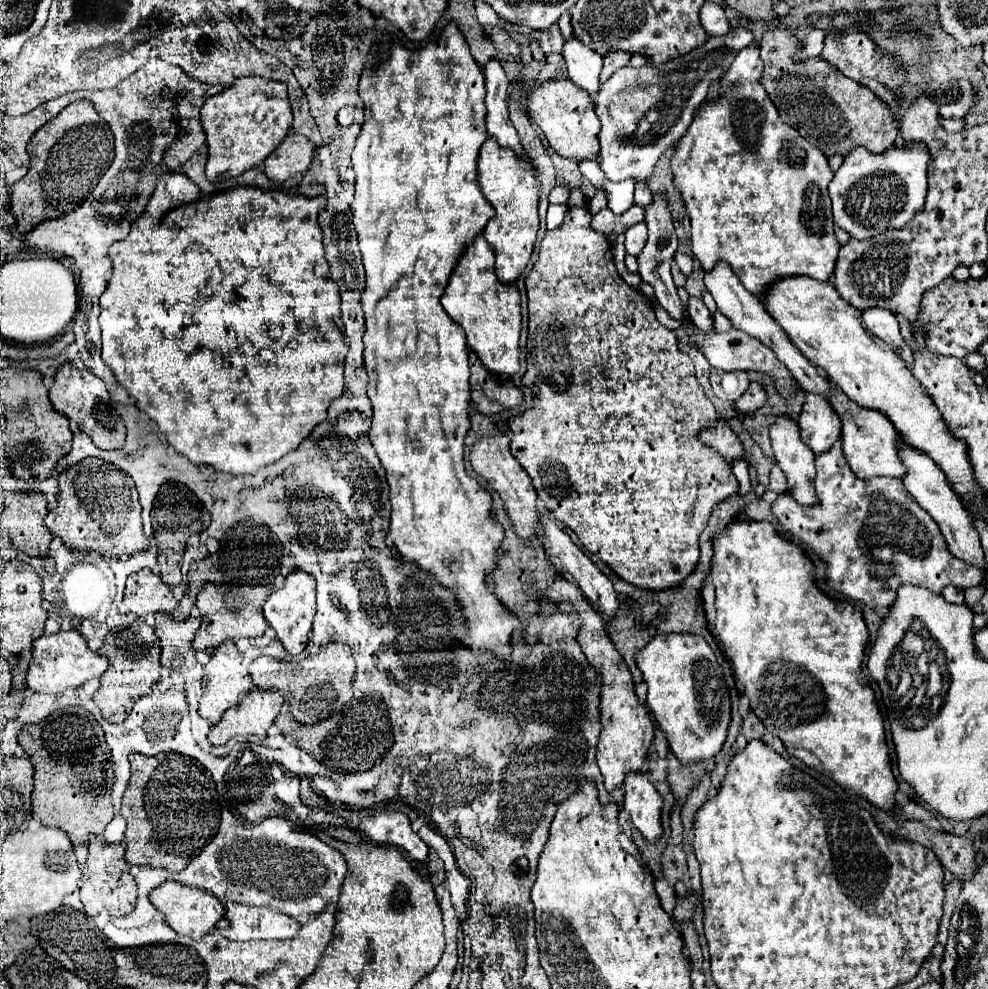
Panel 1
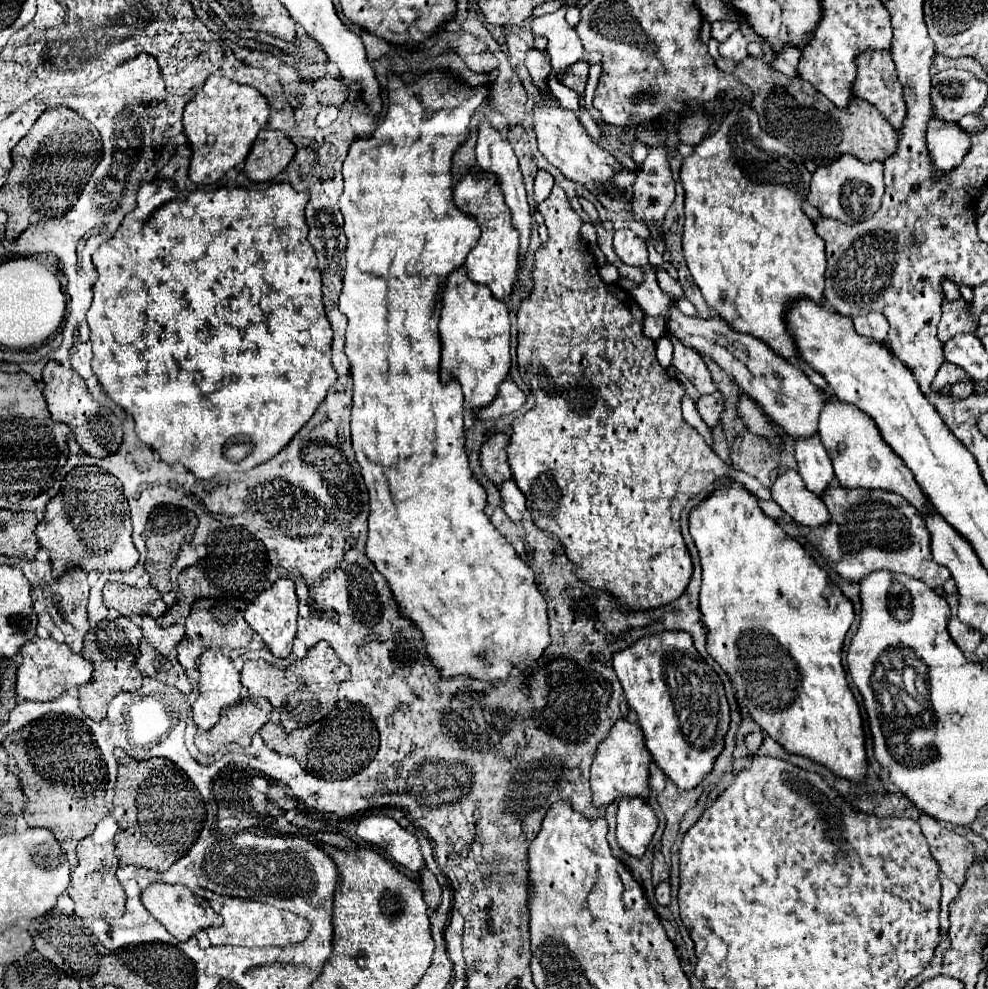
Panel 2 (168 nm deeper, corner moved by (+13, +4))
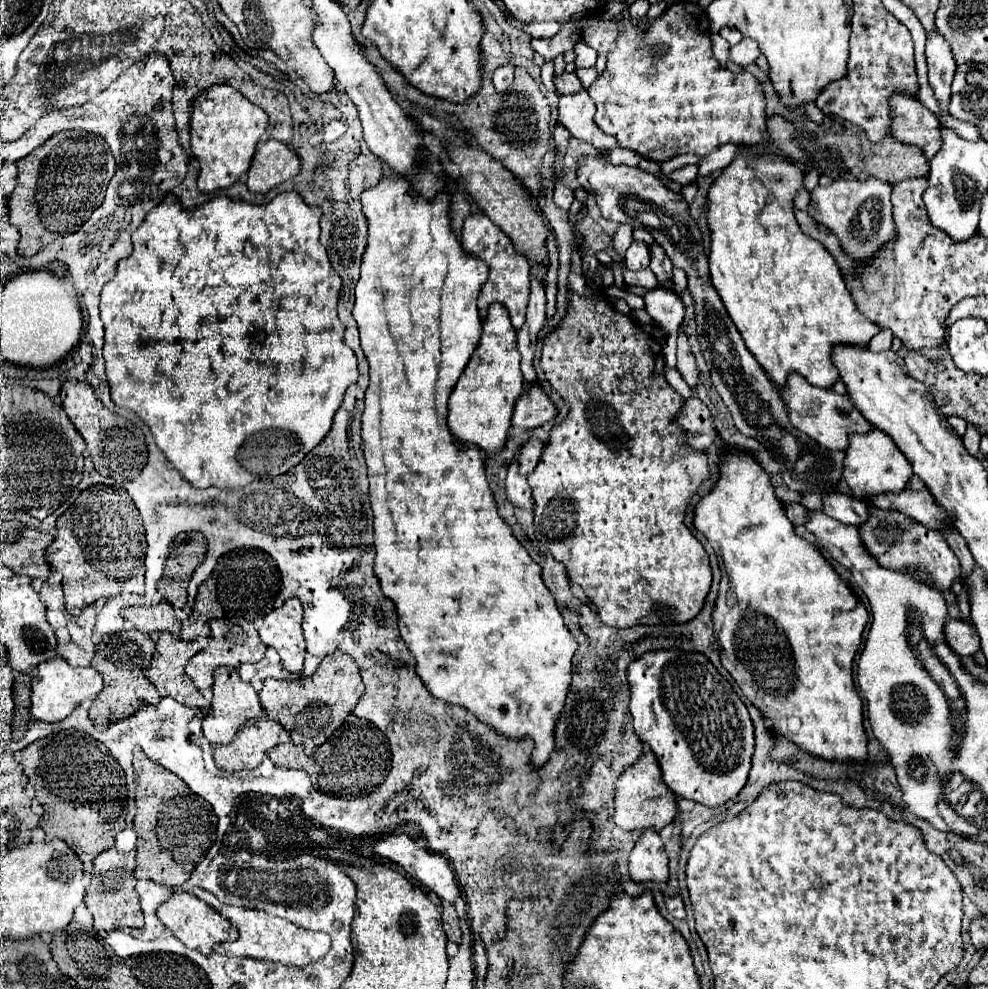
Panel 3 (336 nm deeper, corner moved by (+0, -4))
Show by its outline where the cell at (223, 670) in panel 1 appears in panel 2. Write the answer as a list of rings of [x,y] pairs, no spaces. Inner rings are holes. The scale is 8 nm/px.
[[[208,649],[198,659],[200,683],[198,699],[192,707],[192,719],[198,729],[212,729],[224,707],[240,703],[240,673],[232,671],[232,661],[218,649]]]

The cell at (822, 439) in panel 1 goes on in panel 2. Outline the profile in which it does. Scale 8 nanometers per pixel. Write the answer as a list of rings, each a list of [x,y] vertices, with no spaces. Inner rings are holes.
[[[814,435],[810,439],[798,439],[794,443],[794,449],[800,467],[798,473],[804,479],[806,489],[820,497],[834,479],[834,469],[830,457],[826,455],[826,449],[820,443],[820,437]]]

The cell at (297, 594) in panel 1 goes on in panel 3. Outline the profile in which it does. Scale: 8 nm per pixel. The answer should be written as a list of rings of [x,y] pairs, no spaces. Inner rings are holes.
[[[297,597],[287,599],[283,607],[273,609],[263,617],[261,631],[265,631],[265,639],[277,639],[279,655],[283,657],[285,669],[291,673],[299,673],[303,669],[305,657],[305,639],[303,639],[303,605]]]

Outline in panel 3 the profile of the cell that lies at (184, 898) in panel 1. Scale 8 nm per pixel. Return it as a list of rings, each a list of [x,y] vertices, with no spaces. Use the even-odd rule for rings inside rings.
[[[173,893],[165,903],[161,903],[157,907],[157,917],[165,927],[169,927],[173,931],[173,935],[181,943],[185,943],[185,947],[195,949],[203,955],[209,955],[215,943],[225,943],[225,941],[237,939],[235,927],[231,923],[227,923],[227,919],[223,919],[213,907],[209,907],[207,903],[203,903],[199,897],[195,897],[191,893]]]

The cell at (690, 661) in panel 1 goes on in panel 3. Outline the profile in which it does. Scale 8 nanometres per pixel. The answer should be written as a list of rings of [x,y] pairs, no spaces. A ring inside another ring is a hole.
[[[647,651],[635,659],[629,669],[629,691],[631,691],[631,715],[635,733],[655,753],[663,781],[675,795],[697,801],[707,807],[717,807],[733,799],[747,781],[753,755],[753,723],[747,707],[733,691],[729,681],[715,669],[715,665],[695,651]]]

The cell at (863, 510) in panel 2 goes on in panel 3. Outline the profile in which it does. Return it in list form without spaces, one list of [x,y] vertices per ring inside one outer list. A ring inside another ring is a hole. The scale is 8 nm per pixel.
[[[869,507],[869,519],[865,523],[857,525],[857,529],[859,529],[859,537],[861,537],[861,543],[867,549],[867,553],[885,569],[903,571],[903,573],[935,587],[941,593],[951,589],[953,581],[957,581],[961,575],[959,559],[949,549],[943,535],[939,535],[939,531],[935,531],[935,529],[927,529],[925,525],[903,515],[901,511]]]

